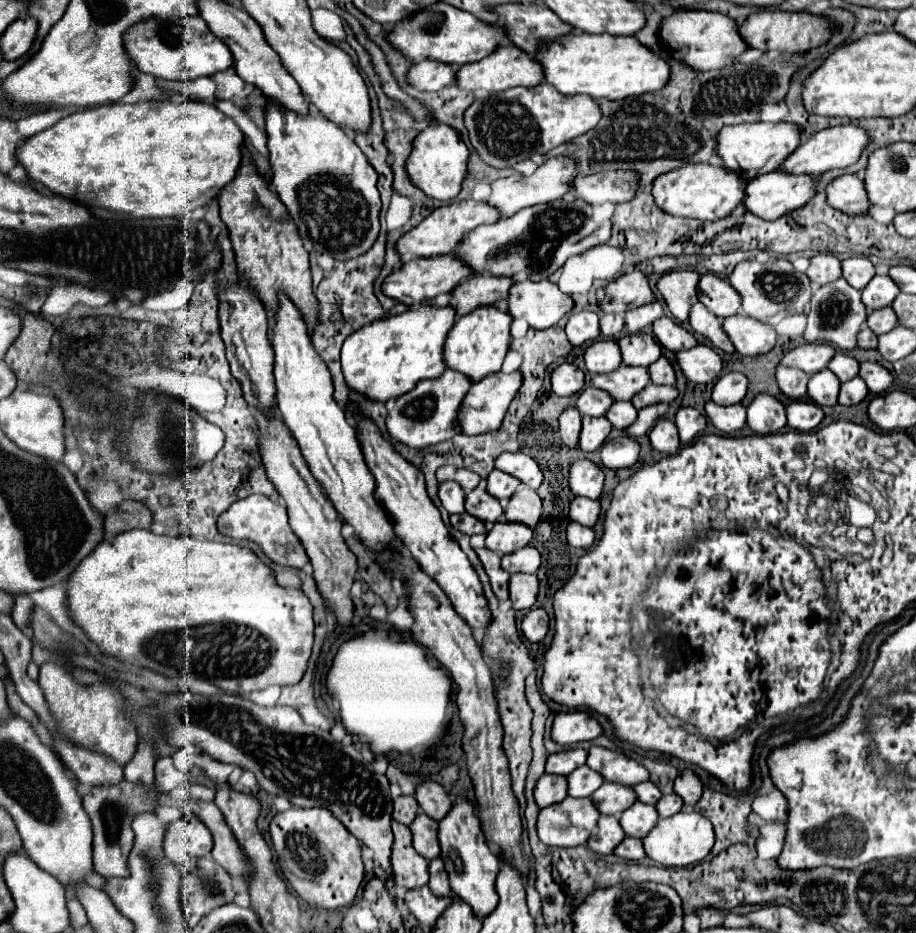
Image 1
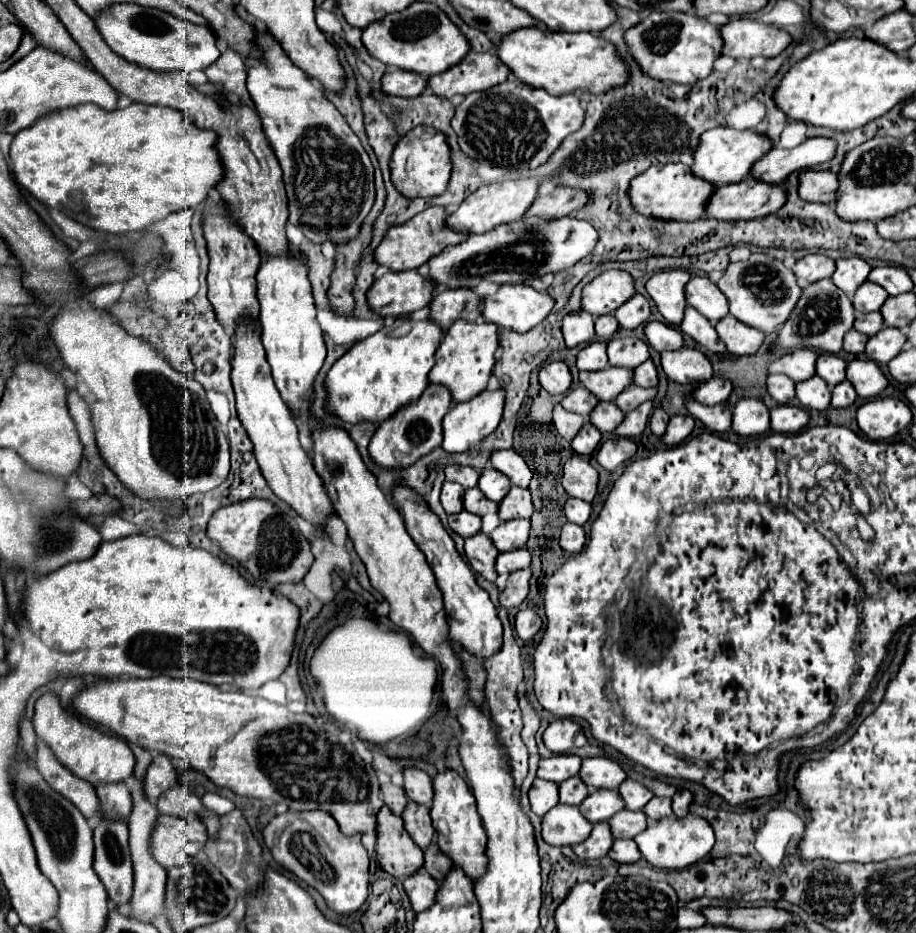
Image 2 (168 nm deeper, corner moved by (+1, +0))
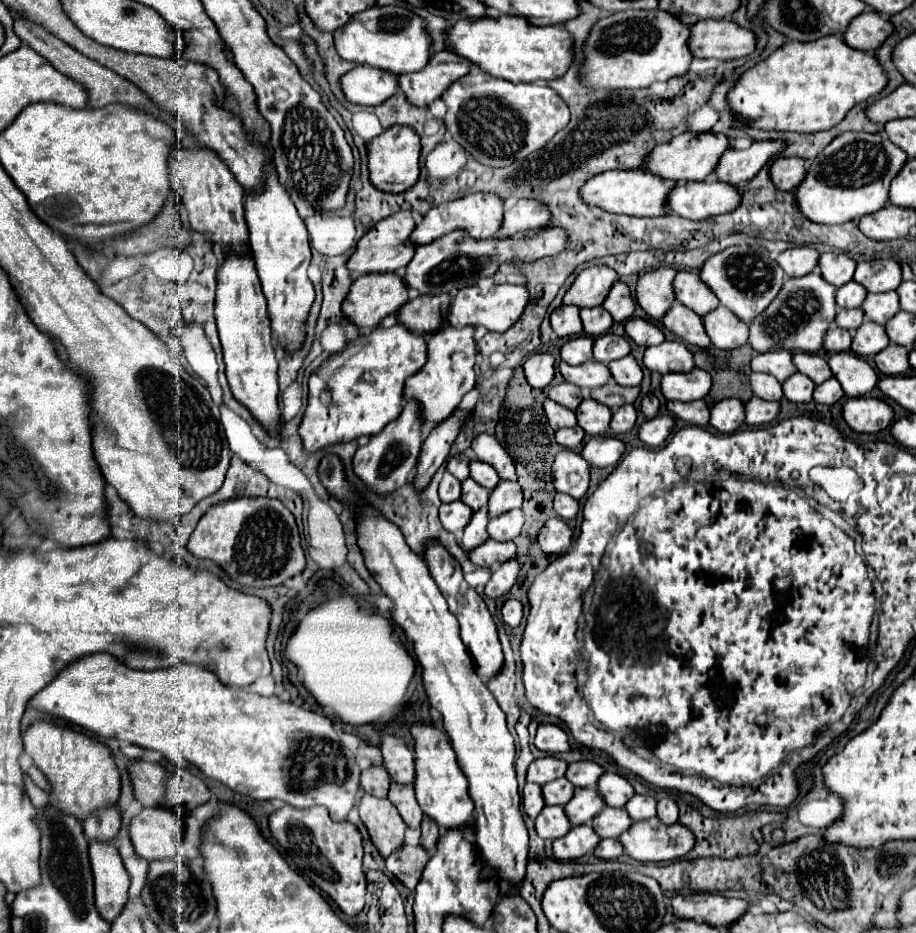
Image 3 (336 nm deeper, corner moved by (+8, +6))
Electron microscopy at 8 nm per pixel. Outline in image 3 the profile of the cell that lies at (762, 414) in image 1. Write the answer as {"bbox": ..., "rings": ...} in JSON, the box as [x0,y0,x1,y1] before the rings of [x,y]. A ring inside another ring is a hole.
{"bbox":[710,398,744,434],"rings":[[[726,398],[712,406],[710,424],[722,432],[732,434],[744,424],[744,404],[738,398]]]}

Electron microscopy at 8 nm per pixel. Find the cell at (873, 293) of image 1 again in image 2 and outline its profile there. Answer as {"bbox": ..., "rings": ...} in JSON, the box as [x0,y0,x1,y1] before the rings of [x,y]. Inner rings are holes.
{"bbox":[853,282,887,312],"rings":[[[865,282],[863,286],[859,286],[859,290],[853,296],[853,306],[857,312],[875,312],[883,306],[883,302],[887,300],[887,290],[883,290],[881,286],[877,286],[875,282]]]}

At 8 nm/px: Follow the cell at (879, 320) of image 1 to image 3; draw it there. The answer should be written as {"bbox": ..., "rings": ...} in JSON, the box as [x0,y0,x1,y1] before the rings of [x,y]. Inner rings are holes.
{"bbox":[834,308,864,330],"rings":[[[858,308],[858,310],[838,310],[836,312],[836,318],[834,318],[836,326],[844,328],[844,330],[856,330],[862,322],[864,322],[864,312]]]}

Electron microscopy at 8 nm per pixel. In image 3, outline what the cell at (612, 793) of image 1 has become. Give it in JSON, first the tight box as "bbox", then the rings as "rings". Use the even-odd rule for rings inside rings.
{"bbox":[564,788,604,826],"rings":[[[576,788],[572,800],[564,806],[570,826],[590,824],[592,818],[604,808],[604,800],[596,796],[596,788]]]}

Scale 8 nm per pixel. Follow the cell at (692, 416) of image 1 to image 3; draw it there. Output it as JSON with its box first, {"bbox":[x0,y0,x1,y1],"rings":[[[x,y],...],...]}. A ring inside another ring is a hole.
{"bbox":[638,416,674,446],"rings":[[[656,416],[652,420],[646,420],[640,430],[638,430],[638,438],[640,442],[644,442],[646,446],[662,446],[666,442],[666,438],[672,434],[674,430],[674,418],[672,416]]]}

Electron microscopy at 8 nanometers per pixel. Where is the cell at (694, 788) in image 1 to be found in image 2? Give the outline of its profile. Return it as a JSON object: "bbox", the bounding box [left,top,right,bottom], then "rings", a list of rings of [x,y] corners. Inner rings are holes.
{"bbox":[673,790,693,816],"rings":[[[677,790],[673,796],[673,814],[675,816],[685,816],[689,814],[689,804],[693,802],[693,794],[689,790]]]}

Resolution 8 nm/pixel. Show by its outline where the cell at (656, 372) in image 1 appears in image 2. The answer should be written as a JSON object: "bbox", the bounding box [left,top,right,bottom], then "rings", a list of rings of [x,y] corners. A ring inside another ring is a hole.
{"bbox":[635,358,659,388],"rings":[[[651,358],[635,368],[635,384],[637,386],[645,386],[645,388],[647,386],[657,386],[657,382],[659,382],[657,368],[655,368],[655,364],[653,364]]]}

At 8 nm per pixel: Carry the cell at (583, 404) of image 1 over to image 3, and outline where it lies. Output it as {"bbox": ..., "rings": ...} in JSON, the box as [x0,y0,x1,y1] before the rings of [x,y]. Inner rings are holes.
{"bbox":[548,382,584,410],"rings":[[[562,382],[562,384],[556,384],[556,386],[550,386],[548,390],[548,398],[570,408],[570,410],[576,410],[580,406],[580,402],[584,400],[582,396],[582,390],[578,386],[572,386],[568,382]]]}

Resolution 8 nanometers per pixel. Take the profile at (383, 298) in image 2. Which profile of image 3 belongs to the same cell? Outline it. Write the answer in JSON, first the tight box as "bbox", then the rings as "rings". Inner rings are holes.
{"bbox":[342,274,408,330],"rings":[[[398,274],[358,276],[342,302],[342,312],[348,322],[370,330],[384,316],[398,312],[406,300],[408,288],[404,288],[404,280]]]}

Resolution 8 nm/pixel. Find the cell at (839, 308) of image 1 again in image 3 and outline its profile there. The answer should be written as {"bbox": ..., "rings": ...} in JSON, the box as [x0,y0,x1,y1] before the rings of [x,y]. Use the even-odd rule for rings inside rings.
{"bbox":[748,272,836,352],"rings":[[[810,272],[802,278],[786,278],[778,296],[770,306],[750,322],[748,344],[756,352],[790,350],[790,352],[818,352],[822,350],[824,332],[836,316],[836,288],[822,280],[820,272]]]}

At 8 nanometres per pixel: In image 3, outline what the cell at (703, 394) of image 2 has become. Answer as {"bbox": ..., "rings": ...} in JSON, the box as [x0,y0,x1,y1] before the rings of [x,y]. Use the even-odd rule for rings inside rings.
{"bbox":[660,368,712,402],"rings":[[[694,368],[684,374],[668,372],[660,380],[660,390],[662,390],[664,398],[666,400],[680,400],[680,402],[704,398],[708,394],[710,386],[712,386],[710,374],[700,368]]]}

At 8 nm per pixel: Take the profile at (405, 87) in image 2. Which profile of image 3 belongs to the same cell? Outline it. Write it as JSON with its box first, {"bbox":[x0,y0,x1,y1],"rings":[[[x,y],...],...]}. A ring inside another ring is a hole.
{"bbox":[340,66,396,106],"rings":[[[356,66],[340,78],[340,90],[352,104],[376,106],[396,92],[396,76],[376,72],[376,68]]]}

